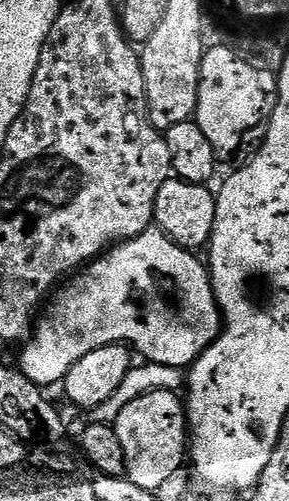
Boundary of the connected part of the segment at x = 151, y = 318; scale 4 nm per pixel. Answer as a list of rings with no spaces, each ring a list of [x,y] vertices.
[[[148,229],[135,239],[122,240],[110,248],[106,257],[88,262],[82,274],[75,278],[67,281],[72,283],[64,282],[54,292],[55,300],[47,316],[34,324],[33,334],[26,340],[27,348],[19,359],[18,366],[23,375],[38,387],[47,389],[50,383],[62,384],[69,369],[81,361],[85,353],[110,343],[130,345],[136,352],[143,351],[144,360],[187,369],[211,345],[221,330],[219,303],[211,288],[210,270],[198,254],[177,246],[164,231]]]

